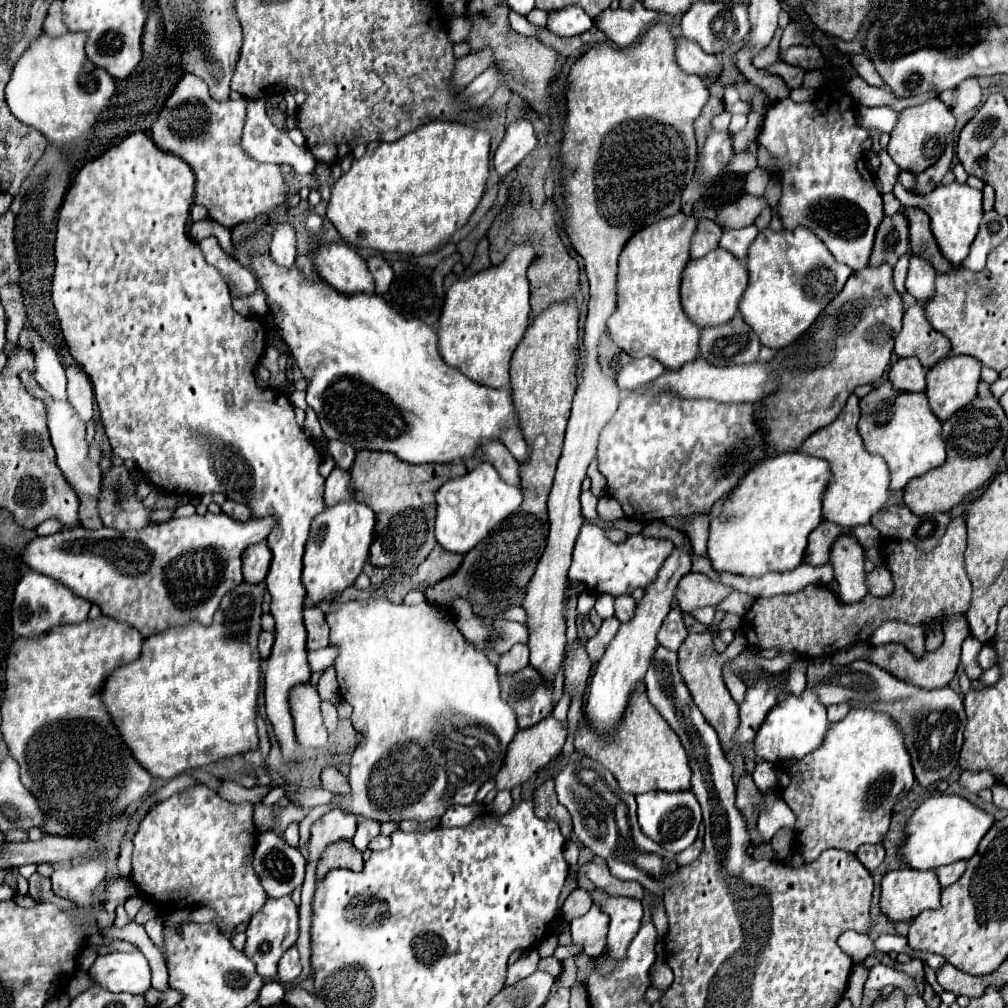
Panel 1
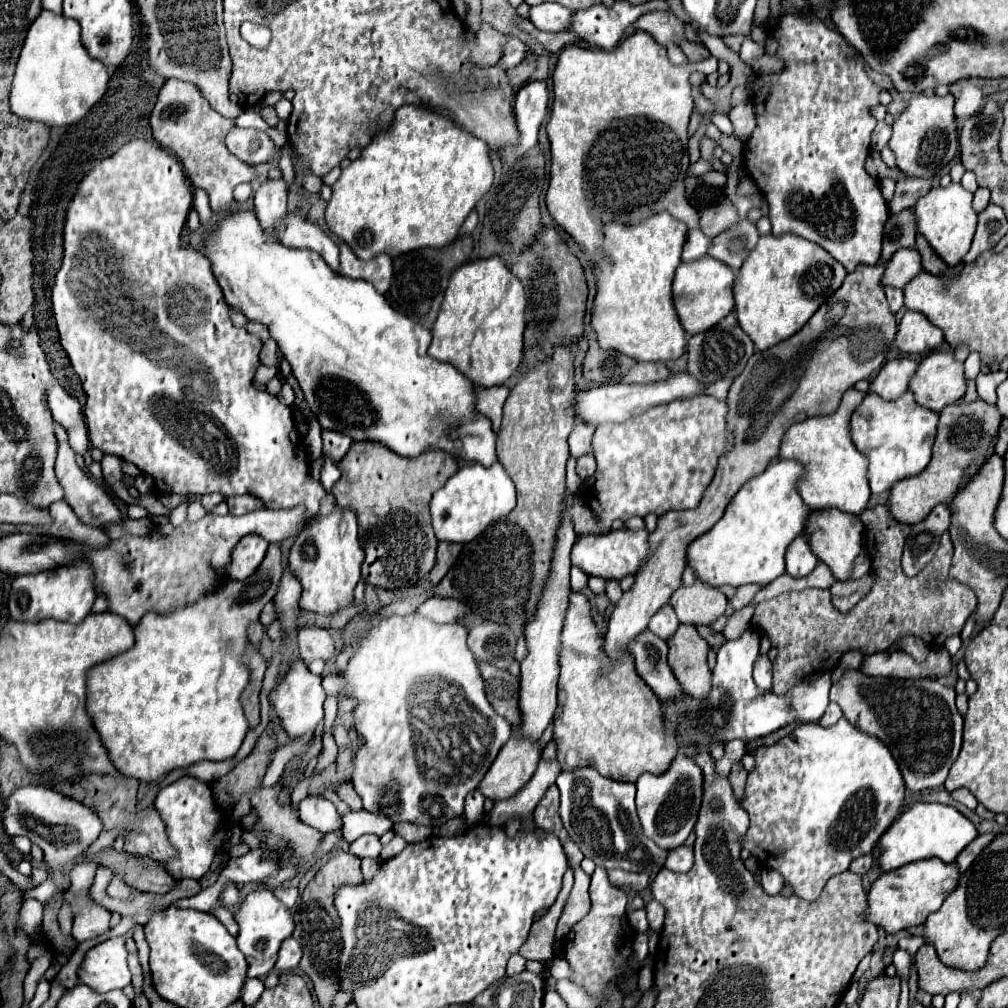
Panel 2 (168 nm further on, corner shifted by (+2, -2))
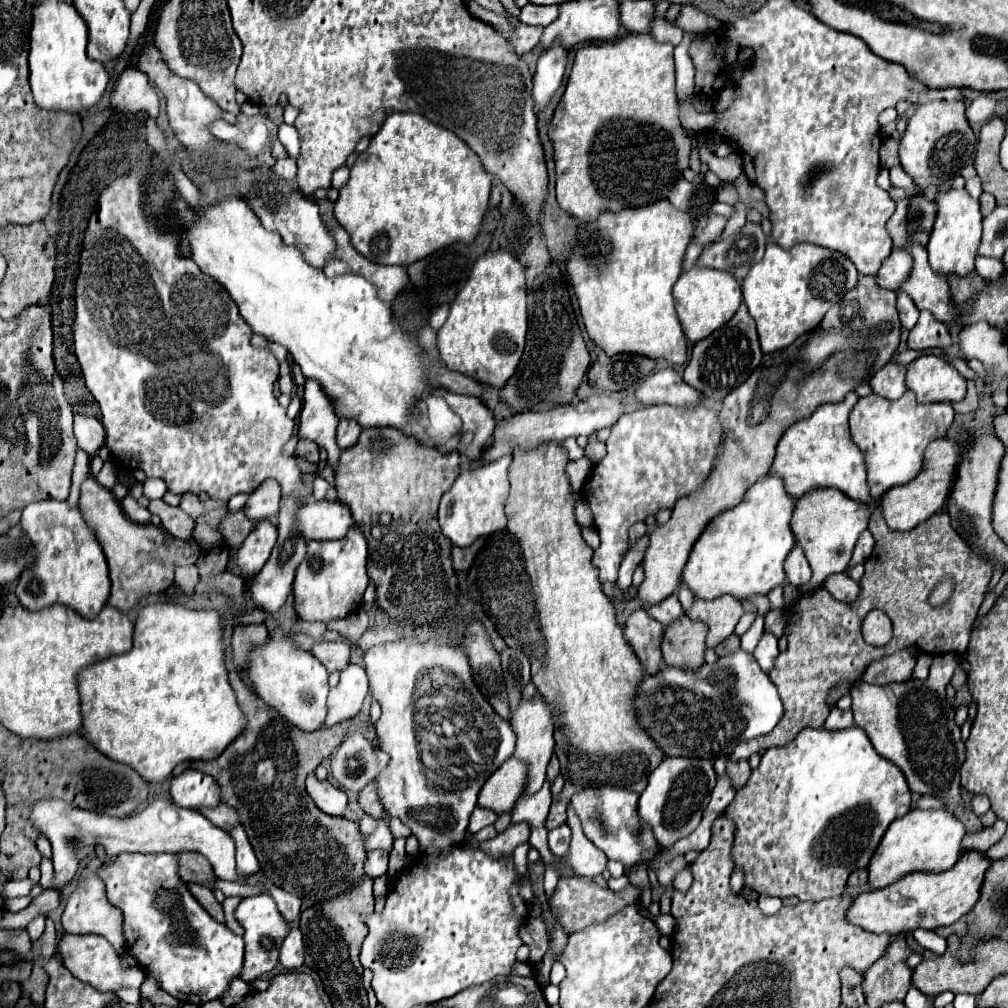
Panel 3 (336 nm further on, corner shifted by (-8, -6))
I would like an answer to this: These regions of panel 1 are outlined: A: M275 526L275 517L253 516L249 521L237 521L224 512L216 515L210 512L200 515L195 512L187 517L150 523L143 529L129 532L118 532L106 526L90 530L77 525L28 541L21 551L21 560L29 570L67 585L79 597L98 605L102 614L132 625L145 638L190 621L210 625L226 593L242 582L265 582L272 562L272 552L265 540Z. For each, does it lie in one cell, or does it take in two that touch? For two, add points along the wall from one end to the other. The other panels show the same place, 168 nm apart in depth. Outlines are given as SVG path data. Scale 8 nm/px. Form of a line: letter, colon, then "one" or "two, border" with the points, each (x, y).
A: two, border (264, 541), (251, 544), (242, 553), (240, 557), (240, 570), (244, 581)

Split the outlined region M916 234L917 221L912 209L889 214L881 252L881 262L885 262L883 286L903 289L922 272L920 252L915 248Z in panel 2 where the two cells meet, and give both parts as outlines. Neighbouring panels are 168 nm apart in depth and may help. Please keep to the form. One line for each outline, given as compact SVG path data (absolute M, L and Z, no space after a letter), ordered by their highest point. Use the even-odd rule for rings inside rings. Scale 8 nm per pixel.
M912 209L889 214L883 229L881 262L887 262L902 248L915 248L917 221Z
M902 248L885 262L881 282L883 286L903 289L923 270L920 252L916 248Z

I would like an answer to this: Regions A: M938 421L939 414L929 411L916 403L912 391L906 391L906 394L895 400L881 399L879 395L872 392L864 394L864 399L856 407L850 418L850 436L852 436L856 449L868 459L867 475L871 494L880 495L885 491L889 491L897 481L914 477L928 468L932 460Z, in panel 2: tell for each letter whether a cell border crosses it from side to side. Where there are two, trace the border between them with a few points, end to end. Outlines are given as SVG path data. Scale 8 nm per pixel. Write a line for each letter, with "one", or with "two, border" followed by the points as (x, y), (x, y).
A: one

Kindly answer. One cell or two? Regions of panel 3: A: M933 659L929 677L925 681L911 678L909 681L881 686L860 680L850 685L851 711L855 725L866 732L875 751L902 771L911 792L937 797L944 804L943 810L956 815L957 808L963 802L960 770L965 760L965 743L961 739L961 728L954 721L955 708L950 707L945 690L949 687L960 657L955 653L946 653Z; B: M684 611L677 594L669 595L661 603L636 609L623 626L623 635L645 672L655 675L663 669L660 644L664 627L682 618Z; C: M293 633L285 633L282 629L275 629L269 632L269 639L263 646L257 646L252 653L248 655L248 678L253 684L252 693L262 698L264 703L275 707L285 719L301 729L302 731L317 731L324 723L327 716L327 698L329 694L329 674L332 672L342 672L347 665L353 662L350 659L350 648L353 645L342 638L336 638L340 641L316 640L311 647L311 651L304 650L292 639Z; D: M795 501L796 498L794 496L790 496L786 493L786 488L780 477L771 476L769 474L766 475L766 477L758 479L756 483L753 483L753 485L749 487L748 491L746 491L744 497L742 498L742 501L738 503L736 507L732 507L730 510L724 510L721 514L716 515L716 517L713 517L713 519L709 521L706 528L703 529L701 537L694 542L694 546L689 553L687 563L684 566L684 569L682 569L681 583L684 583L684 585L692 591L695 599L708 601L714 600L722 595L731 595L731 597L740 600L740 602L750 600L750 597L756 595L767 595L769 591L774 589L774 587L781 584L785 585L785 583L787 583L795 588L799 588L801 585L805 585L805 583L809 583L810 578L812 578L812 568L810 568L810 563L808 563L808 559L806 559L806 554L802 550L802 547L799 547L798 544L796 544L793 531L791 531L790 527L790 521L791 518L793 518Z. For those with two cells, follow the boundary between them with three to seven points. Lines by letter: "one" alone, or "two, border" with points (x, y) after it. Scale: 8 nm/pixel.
A: one
B: two, border (646, 607), (645, 609), (664, 626)
C: two, border (310, 652), (320, 663), (328, 674)
D: two, border (795, 543), (782, 565), (786, 582)

